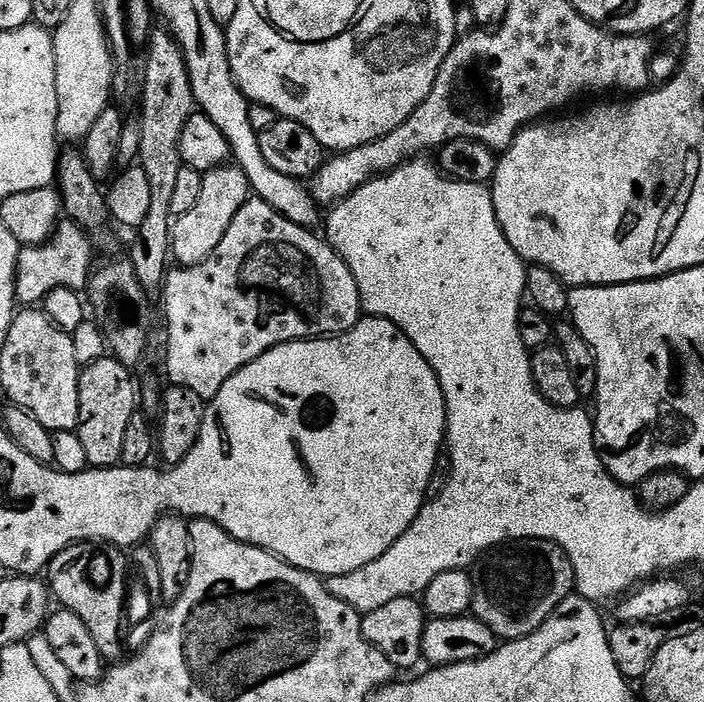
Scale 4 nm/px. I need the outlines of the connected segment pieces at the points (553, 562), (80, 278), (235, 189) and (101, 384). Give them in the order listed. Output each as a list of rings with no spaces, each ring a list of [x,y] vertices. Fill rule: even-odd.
[[[522,540],[493,548],[486,558],[475,565],[471,578],[474,582],[471,615],[490,626],[490,630],[494,630],[494,634],[504,642],[534,634],[534,630],[538,630],[538,626],[542,626],[542,622],[546,622],[546,618],[554,614],[557,606],[573,595],[576,587],[576,575],[570,558],[550,540]]]
[[[64,218],[57,224],[51,240],[45,244],[29,244],[21,247],[16,267],[17,301],[24,306],[36,306],[48,297],[50,290],[87,289],[88,281],[94,271],[92,240],[93,237],[78,227],[74,221]]]
[[[225,166],[205,172],[197,204],[187,214],[175,217],[172,224],[171,259],[177,265],[187,266],[201,264],[203,260],[210,258],[210,254],[218,250],[218,242],[226,238],[230,222],[234,222],[234,214],[242,210],[242,206],[249,198],[250,189],[246,174],[237,166]]]
[[[105,354],[87,365],[80,373],[78,406],[80,427],[78,435],[86,449],[86,458],[93,468],[115,468],[122,458],[122,438],[132,416],[138,412],[138,384],[132,381],[133,373],[121,360]]]

